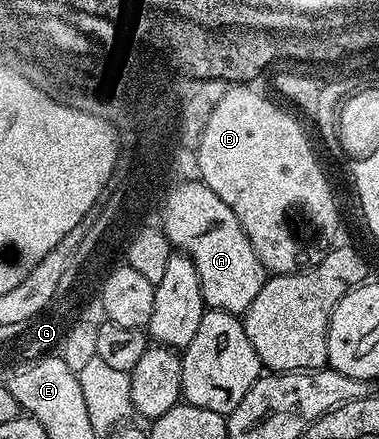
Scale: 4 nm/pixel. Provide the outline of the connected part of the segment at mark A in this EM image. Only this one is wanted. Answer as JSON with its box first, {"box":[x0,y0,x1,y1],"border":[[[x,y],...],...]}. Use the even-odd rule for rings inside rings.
{"box":[162,180,266,315],"border":[[[199,180],[181,181],[171,188],[168,199],[162,202],[162,229],[173,247],[187,254],[194,268],[198,268],[205,307],[243,315],[250,304],[254,304],[254,296],[262,292],[266,271],[238,216],[234,216],[220,197]]]}

